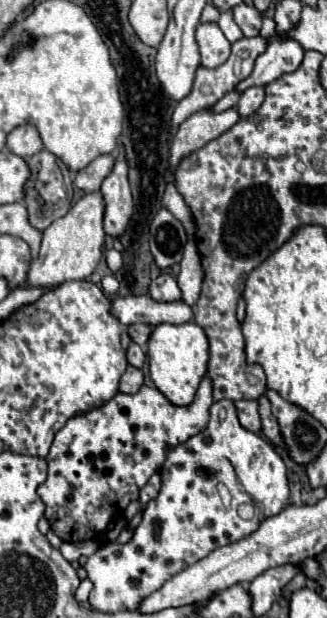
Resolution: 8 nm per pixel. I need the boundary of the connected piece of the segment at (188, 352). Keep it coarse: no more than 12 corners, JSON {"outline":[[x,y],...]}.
{"outline":[[189,321],[155,325],[149,375],[189,405],[207,373],[209,341]]}

